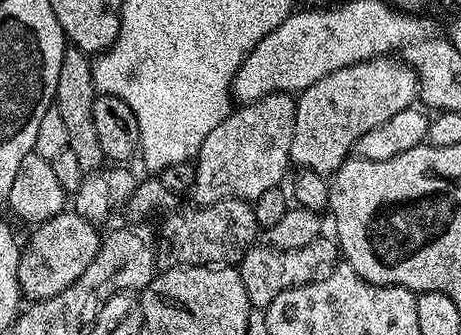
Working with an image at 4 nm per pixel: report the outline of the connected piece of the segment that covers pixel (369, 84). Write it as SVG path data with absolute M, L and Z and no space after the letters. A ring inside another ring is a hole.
M380 56L369 62L358 62L329 76L321 76L298 95L295 104L295 127L291 141L291 161L296 167L316 170L330 176L346 162L357 140L389 116L410 110L419 96L419 78L415 69L395 56Z

